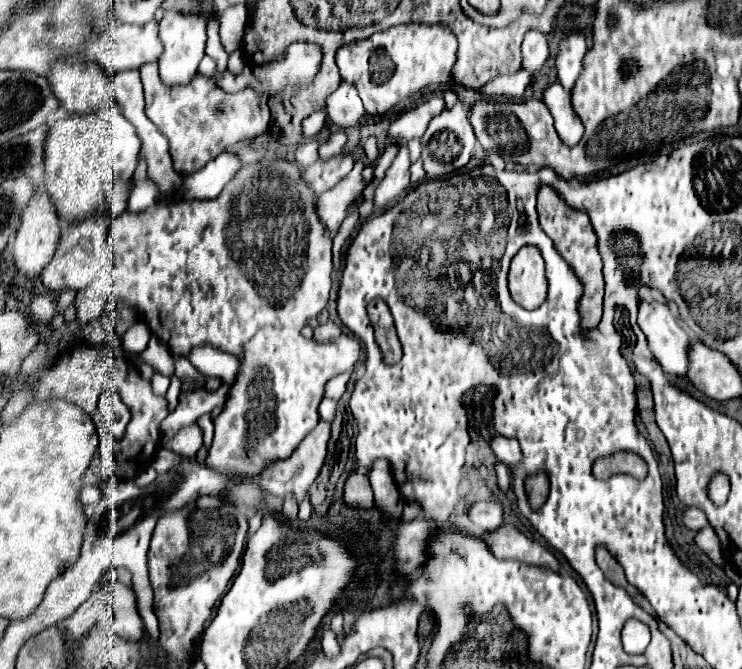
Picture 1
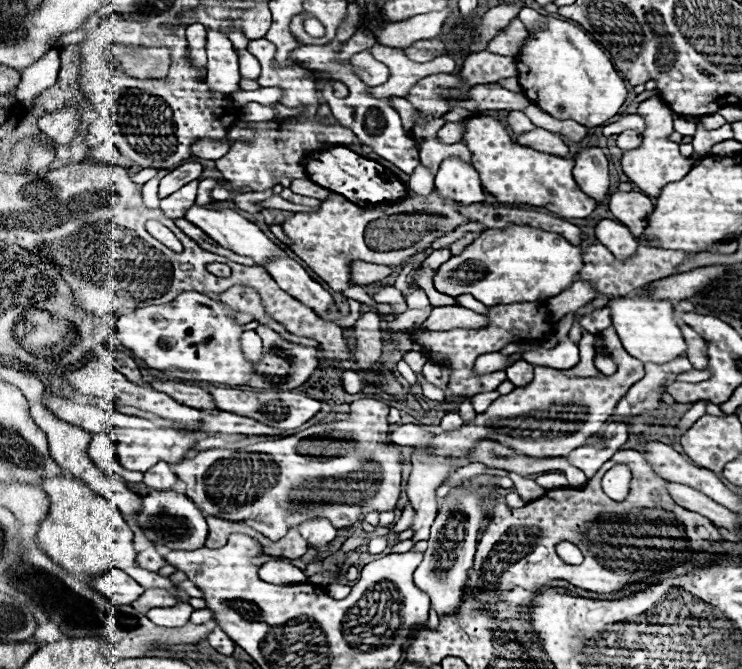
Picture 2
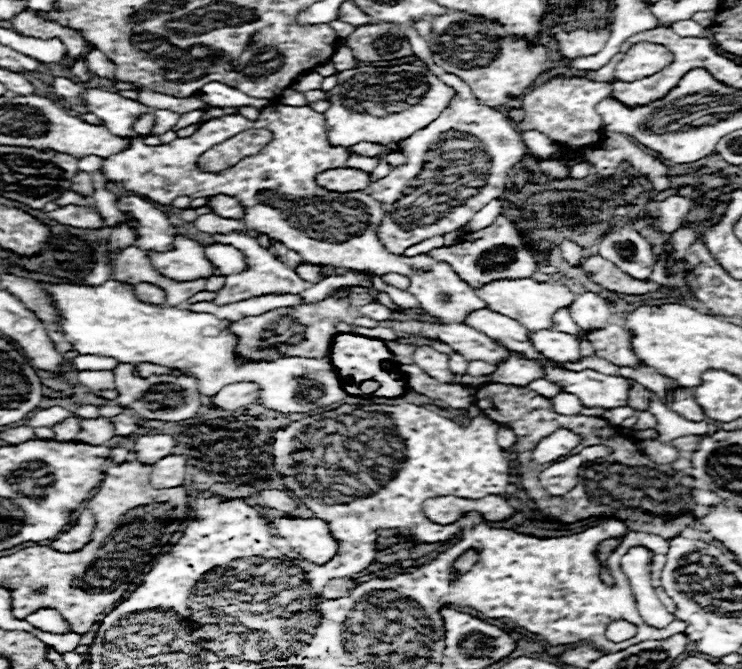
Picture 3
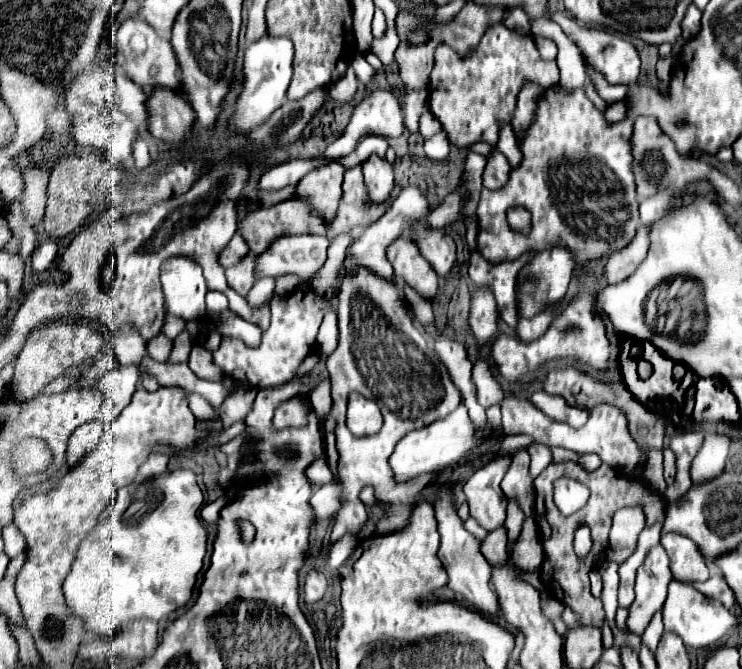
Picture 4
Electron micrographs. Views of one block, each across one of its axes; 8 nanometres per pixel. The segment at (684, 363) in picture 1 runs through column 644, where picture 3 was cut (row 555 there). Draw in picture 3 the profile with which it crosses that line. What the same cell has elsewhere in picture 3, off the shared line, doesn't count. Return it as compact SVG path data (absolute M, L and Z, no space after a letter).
M280 518L282 524L276 526L278 536L282 536L290 548L288 556L312 562L326 564L338 552L338 540L330 534L328 524L320 518Z

